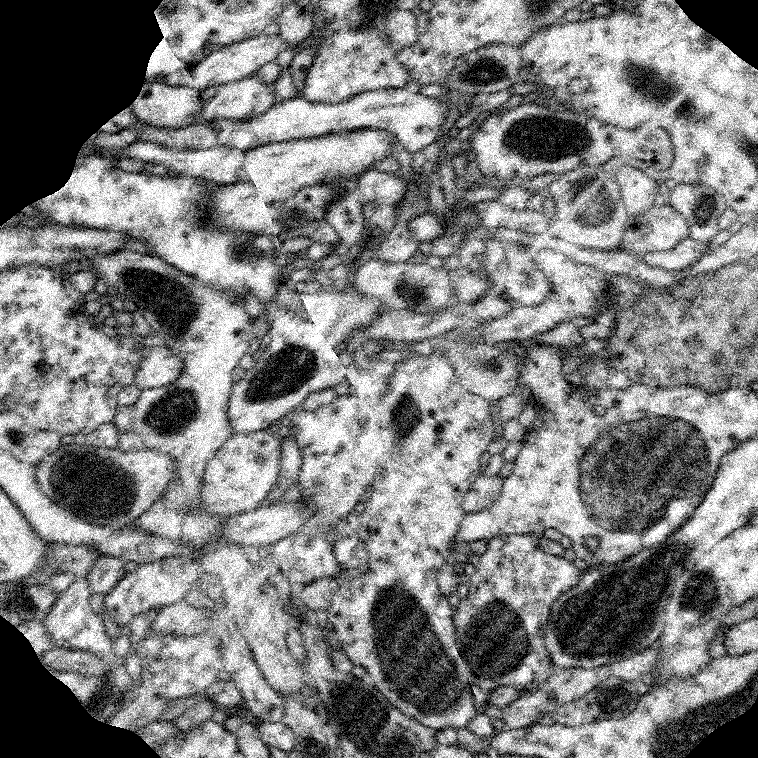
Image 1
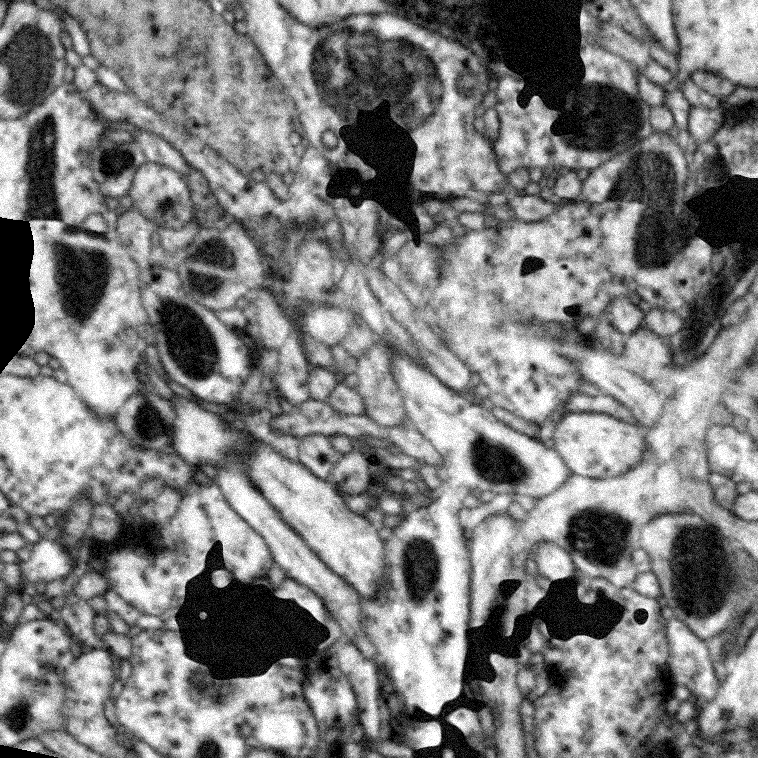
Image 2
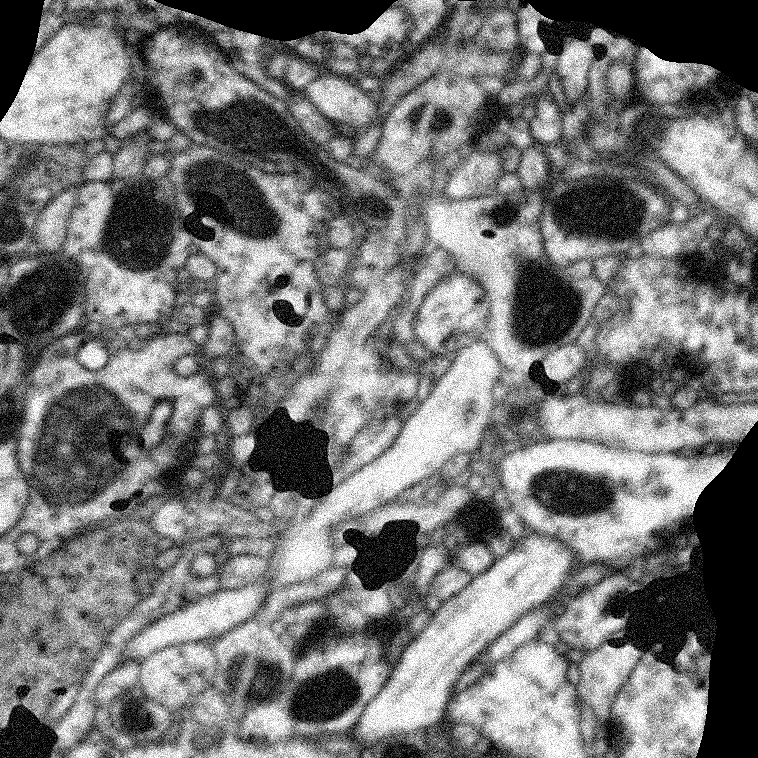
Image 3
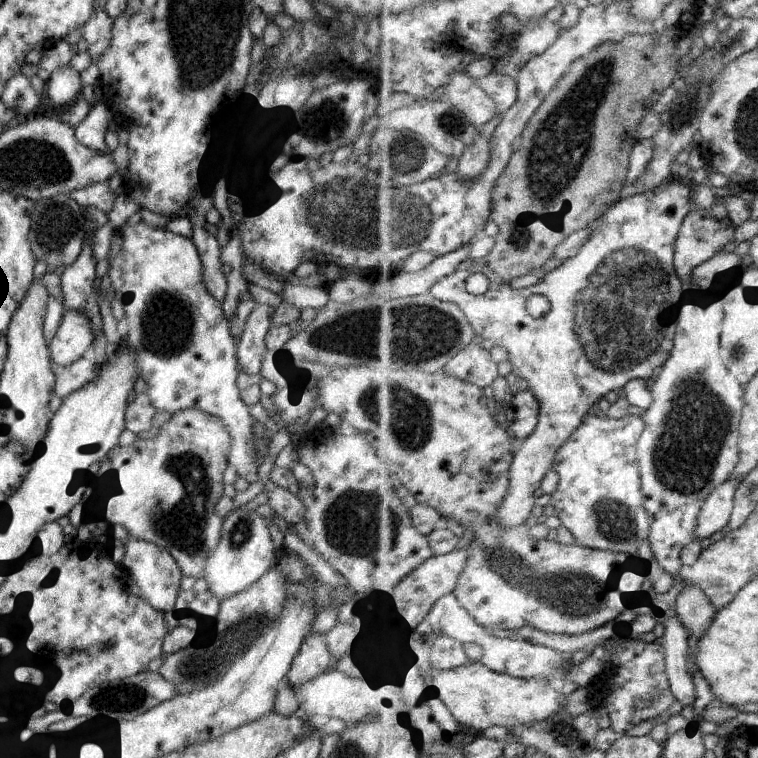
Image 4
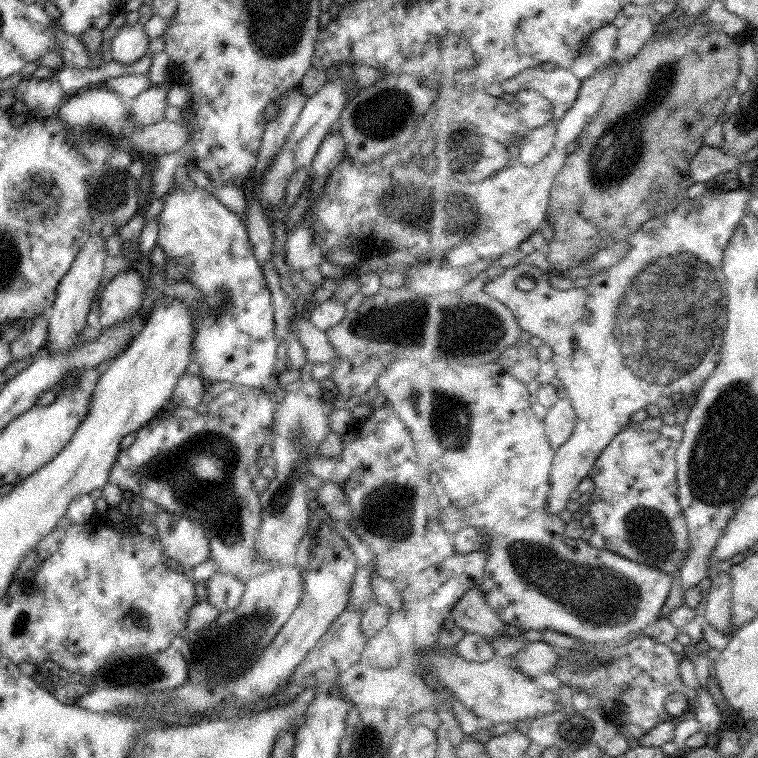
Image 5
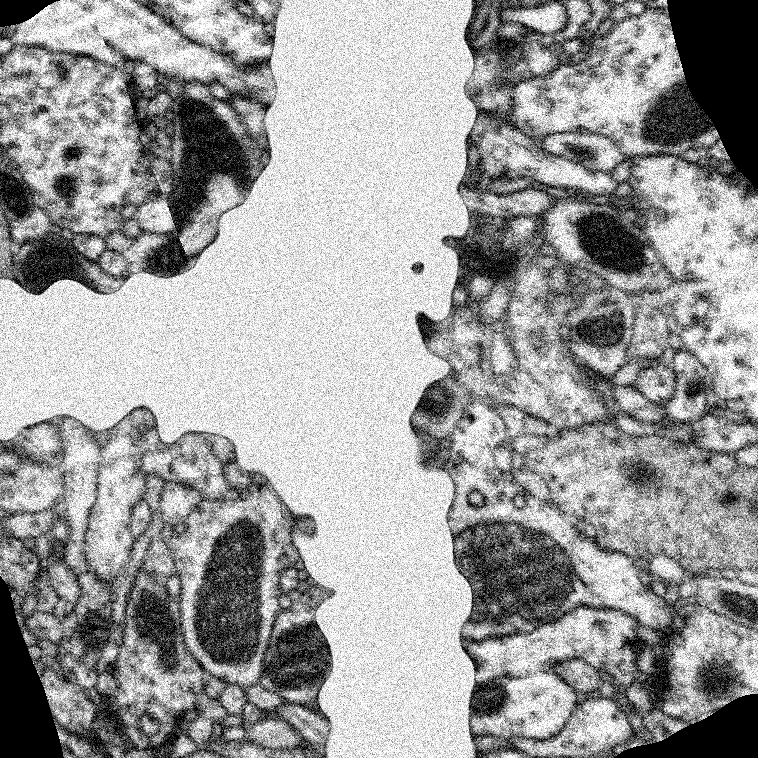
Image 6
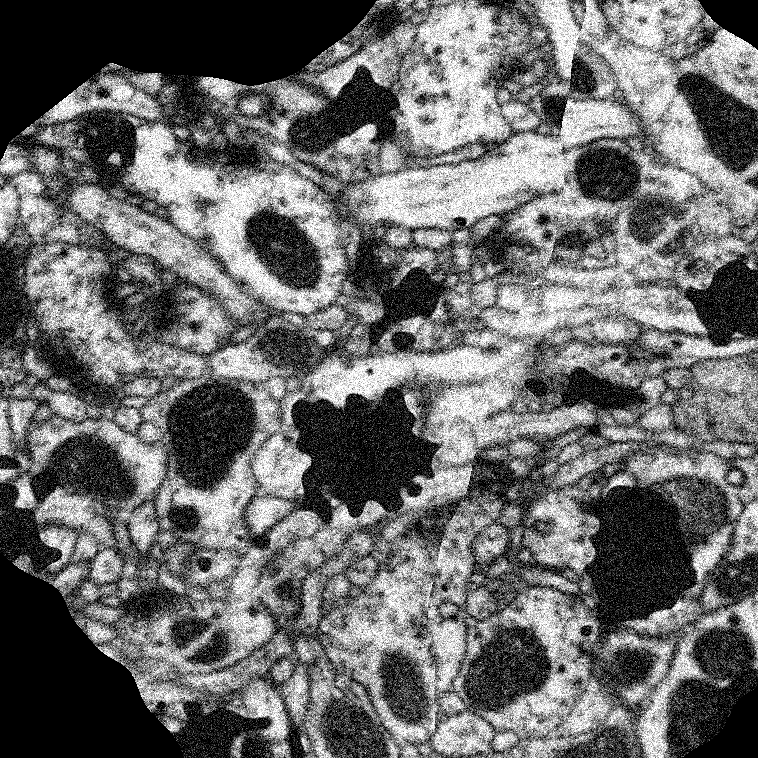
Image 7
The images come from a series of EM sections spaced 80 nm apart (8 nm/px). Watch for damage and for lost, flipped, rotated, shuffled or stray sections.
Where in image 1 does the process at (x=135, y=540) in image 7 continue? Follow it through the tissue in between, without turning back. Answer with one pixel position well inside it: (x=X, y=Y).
(x=107, y=570)

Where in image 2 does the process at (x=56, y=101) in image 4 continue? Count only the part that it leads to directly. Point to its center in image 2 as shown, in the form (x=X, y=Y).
(x=49, y=562)

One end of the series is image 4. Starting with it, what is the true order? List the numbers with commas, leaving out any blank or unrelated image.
4, 5, 6, 1, 2, 3, 7

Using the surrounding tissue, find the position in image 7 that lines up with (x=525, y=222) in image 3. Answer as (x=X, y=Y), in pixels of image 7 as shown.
(x=174, y=500)

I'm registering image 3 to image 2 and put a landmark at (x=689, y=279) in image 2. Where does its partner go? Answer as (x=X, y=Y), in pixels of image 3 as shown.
(x=303, y=197)

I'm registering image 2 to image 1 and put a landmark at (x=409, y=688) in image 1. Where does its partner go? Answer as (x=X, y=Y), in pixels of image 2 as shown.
(x=662, y=193)

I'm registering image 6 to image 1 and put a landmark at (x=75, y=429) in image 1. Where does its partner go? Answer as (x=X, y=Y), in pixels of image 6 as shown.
(x=67, y=223)

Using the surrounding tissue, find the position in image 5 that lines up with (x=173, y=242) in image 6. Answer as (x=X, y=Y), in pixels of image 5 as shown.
(x=221, y=536)

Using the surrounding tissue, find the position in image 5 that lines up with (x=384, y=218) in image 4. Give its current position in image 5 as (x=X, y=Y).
(x=439, y=210)

